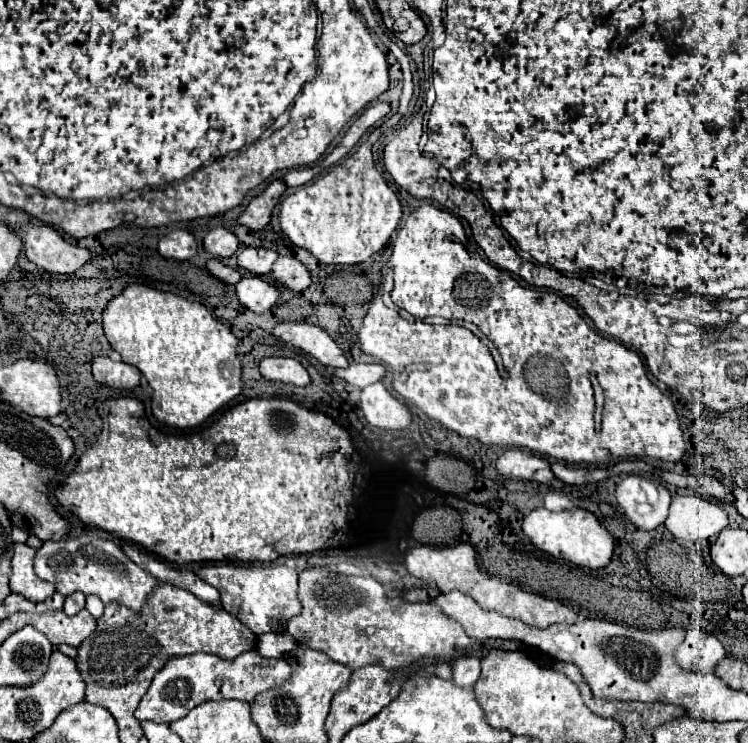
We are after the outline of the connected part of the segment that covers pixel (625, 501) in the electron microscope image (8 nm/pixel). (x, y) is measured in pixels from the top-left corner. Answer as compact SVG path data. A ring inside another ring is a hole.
M628 475L616 487L616 501L630 523L642 531L652 531L668 517L670 493L660 483Z

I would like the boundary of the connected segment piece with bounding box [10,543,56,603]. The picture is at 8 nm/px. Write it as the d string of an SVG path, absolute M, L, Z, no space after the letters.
M24 543L14 545L10 589L12 589L12 593L24 595L26 599L30 599L34 603L42 603L56 591L56 587L52 583L42 581L36 575L34 557L36 557L36 549L32 549Z

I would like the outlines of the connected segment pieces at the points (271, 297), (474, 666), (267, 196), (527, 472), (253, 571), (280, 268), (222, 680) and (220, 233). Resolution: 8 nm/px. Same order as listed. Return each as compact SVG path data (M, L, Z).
M244 275L238 283L236 283L236 297L238 301L250 309L252 313L266 313L278 299L280 291L278 287L266 283L262 277L254 277L254 275Z
M462 657L460 661L454 661L452 663L452 671L454 671L454 677L452 681L460 687L472 687L478 677L480 677L480 661L476 657Z
M280 179L272 181L260 195L252 197L252 201L240 213L238 223L244 225L244 227L248 227L248 229L252 229L252 231L264 229L270 223L272 209L278 203L278 199L284 193L284 189L286 189L286 185Z
M508 449L496 461L496 471L506 479L550 483L554 479L546 459L522 449Z
M208 565L198 571L198 575L220 591L224 609L238 617L252 633L284 633L290 617L302 611L298 599L298 571L288 565Z
M278 257L272 267L272 279L276 285L286 287L290 291L304 291L310 285L308 269L296 257Z
M248 651L234 661L224 661L210 653L194 653L186 657L176 657L164 665L162 671L156 673L148 693L142 697L134 717L138 721L156 721L156 723L172 723L188 715L190 709L204 701L220 701L220 699L242 699L254 703L256 697L268 689L282 687L292 673L292 665L286 659L266 659L258 655L258 651Z
M218 227L204 237L204 249L208 253L212 253L214 257L220 257L220 259L232 257L238 249L238 239L234 233Z

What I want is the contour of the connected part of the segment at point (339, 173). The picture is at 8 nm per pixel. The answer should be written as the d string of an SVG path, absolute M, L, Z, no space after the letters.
M380 128L376 132L372 132L354 153L348 155L348 159L342 159L340 165L334 165L334 169L326 175L322 175L320 179L304 185L300 191L288 195L282 203L280 203L280 229L282 233L300 249L310 251L320 263L362 263L366 261L370 255L378 253L390 239L392 231L398 225L398 219L402 217L402 209L400 209L400 201L396 197L396 193L382 175L374 169L374 159L372 155L373 145L382 135Z

